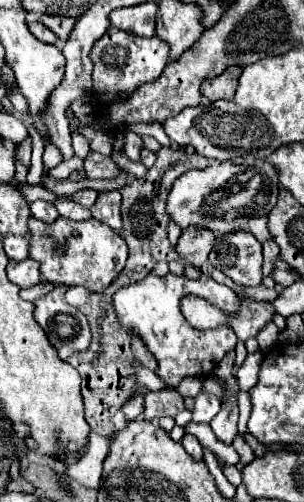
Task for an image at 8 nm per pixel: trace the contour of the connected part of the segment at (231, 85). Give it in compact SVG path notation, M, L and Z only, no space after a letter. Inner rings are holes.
M234 65L234 67L228 67L224 73L216 75L216 77L210 77L210 79L204 79L202 81L202 95L208 99L208 101L218 101L218 99L232 99L234 93L236 93L236 87L238 87L238 77L242 73L242 67Z

